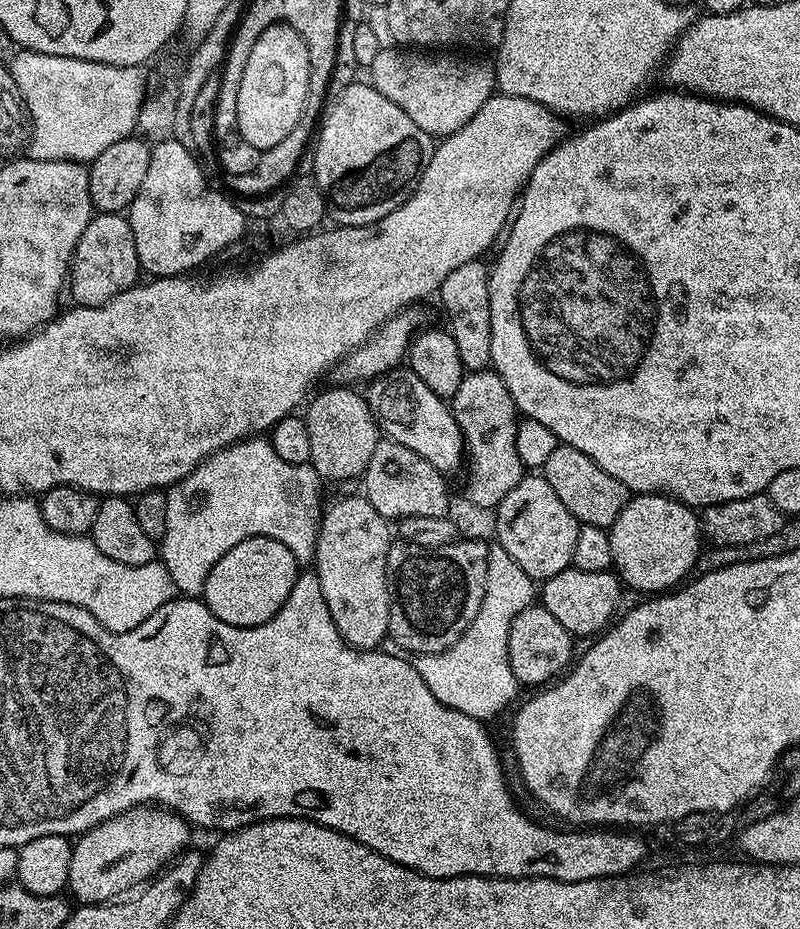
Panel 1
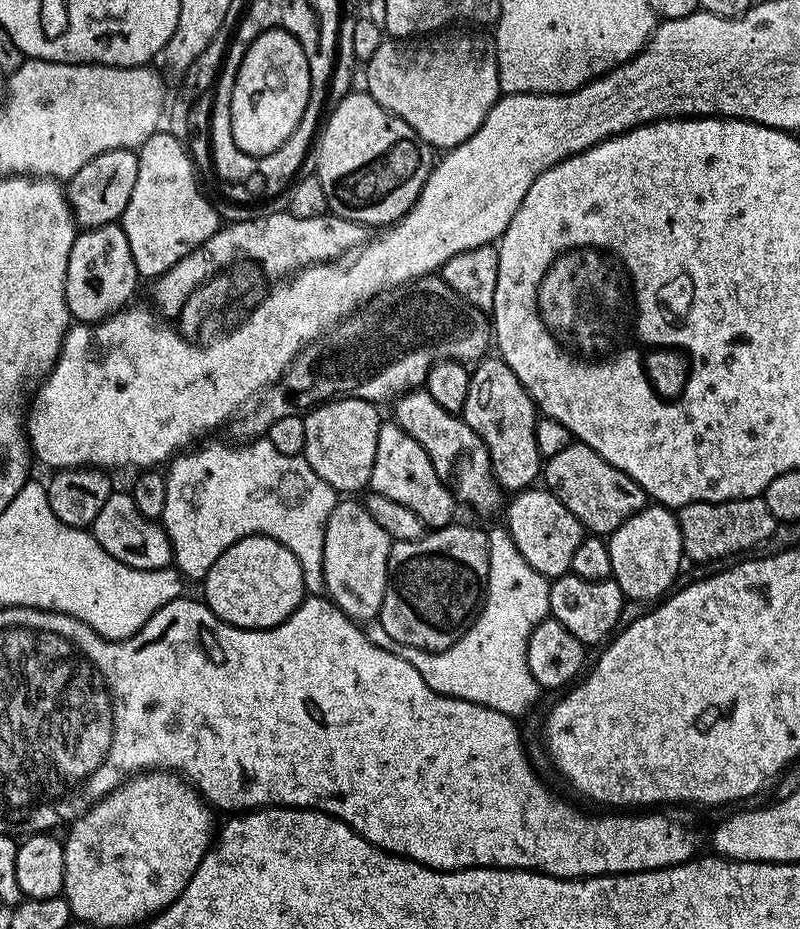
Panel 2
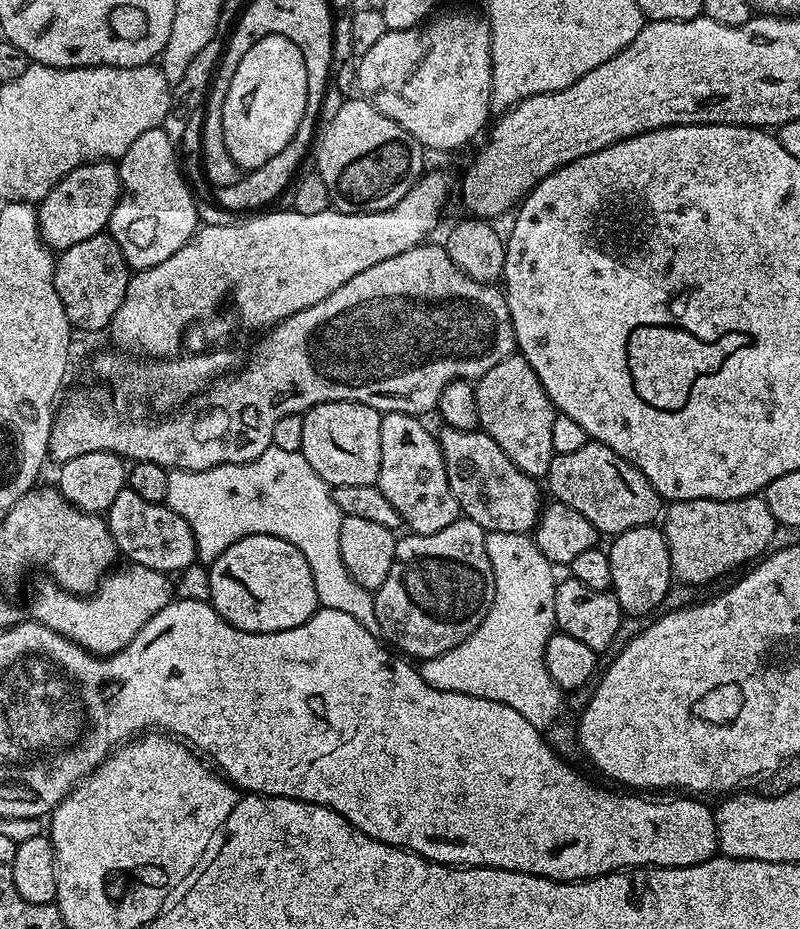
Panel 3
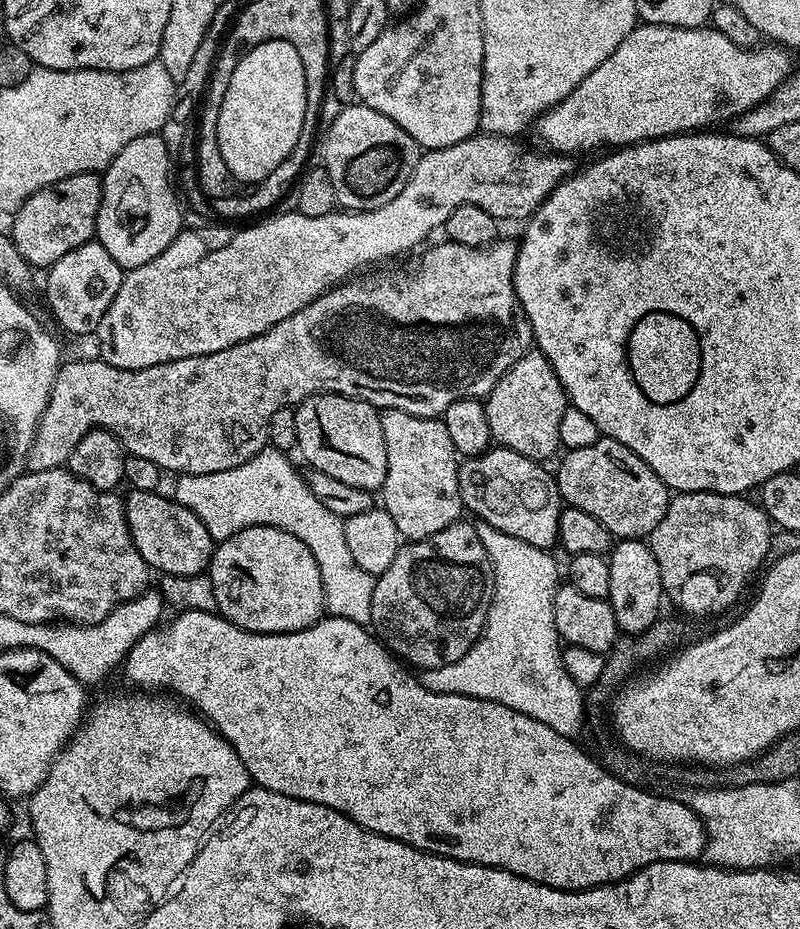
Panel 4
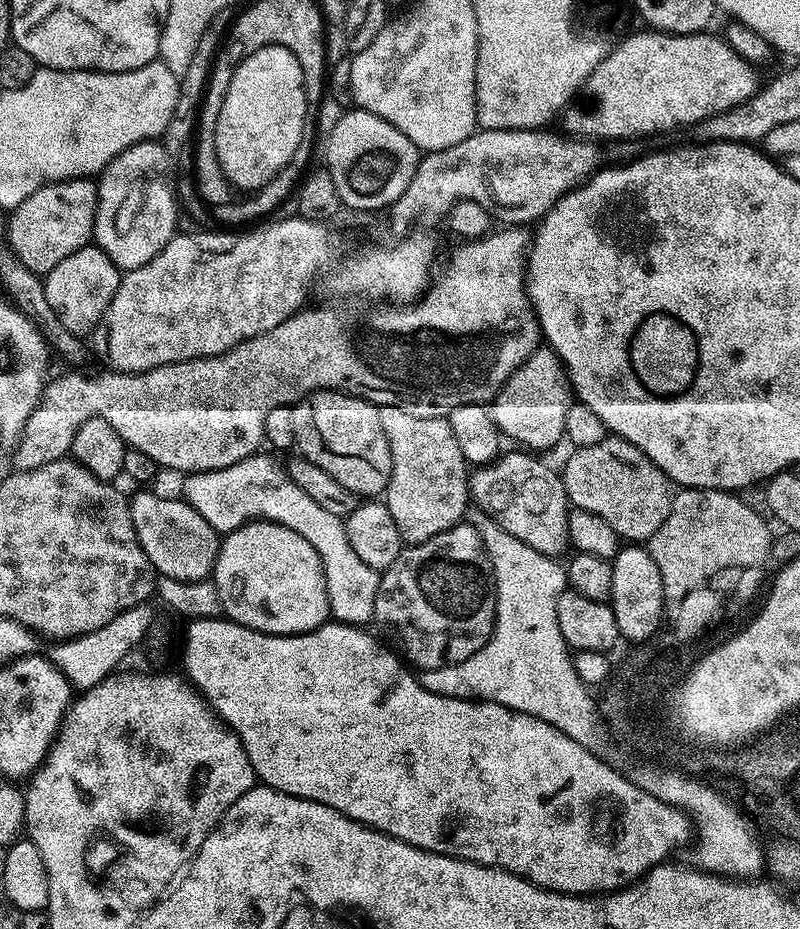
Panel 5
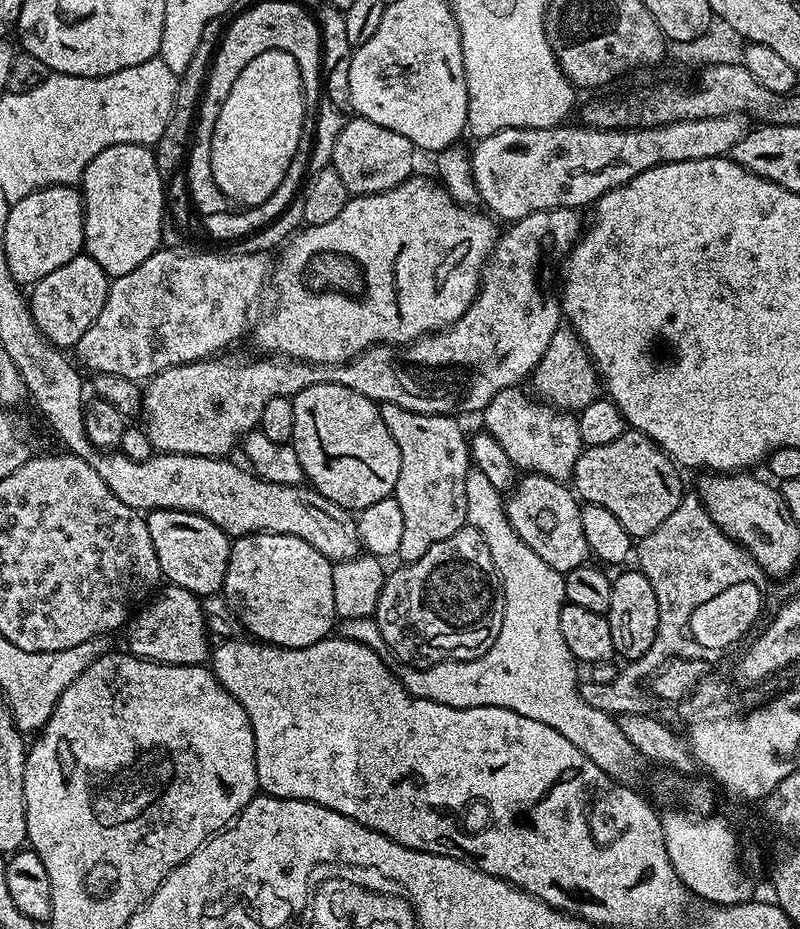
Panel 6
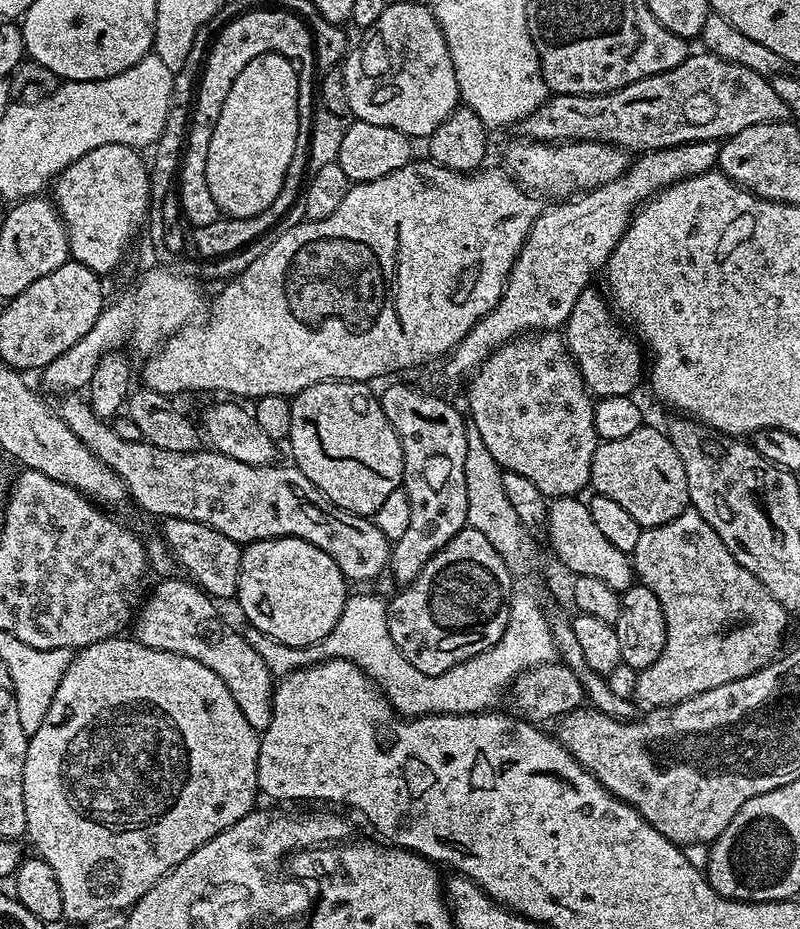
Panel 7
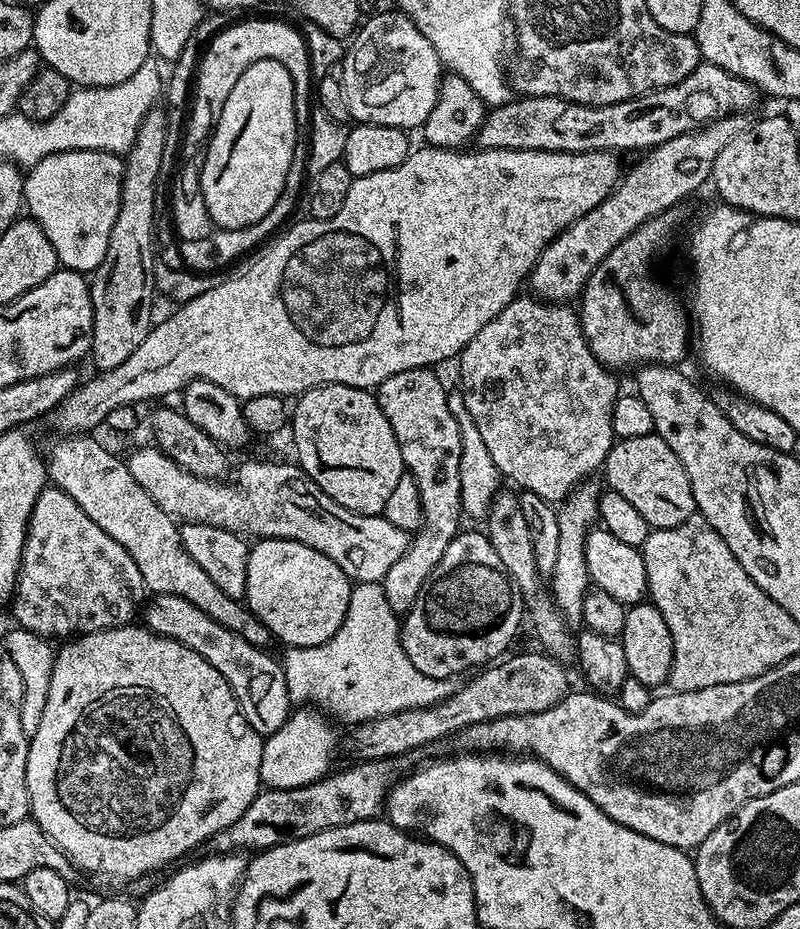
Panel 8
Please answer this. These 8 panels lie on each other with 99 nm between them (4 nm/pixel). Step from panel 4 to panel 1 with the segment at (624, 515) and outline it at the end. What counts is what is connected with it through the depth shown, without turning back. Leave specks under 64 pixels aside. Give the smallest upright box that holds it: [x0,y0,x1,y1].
[542,443,630,528]

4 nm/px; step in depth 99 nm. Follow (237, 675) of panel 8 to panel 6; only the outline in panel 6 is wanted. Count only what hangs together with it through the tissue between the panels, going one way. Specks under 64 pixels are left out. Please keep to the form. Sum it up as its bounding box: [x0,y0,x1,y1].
[129,584,212,665]

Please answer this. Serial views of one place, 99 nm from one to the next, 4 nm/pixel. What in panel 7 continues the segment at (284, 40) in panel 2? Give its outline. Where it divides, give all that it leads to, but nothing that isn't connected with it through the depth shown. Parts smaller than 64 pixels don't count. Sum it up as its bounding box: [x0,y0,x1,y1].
[206,52,299,218]

